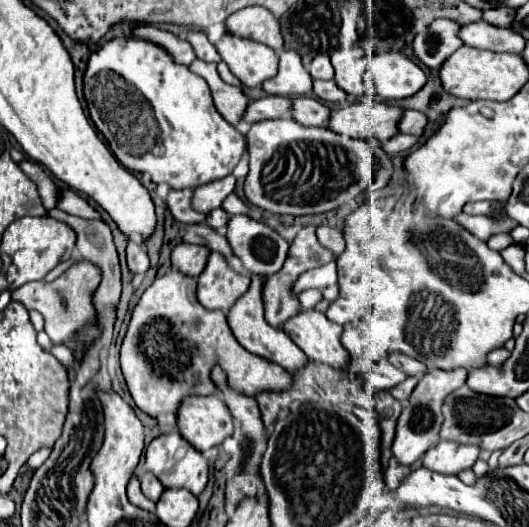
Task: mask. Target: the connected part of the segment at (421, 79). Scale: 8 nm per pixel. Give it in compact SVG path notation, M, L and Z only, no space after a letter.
M387 51L371 55L369 71L373 73L377 97L381 101L401 101L423 89L427 77L403 53Z

